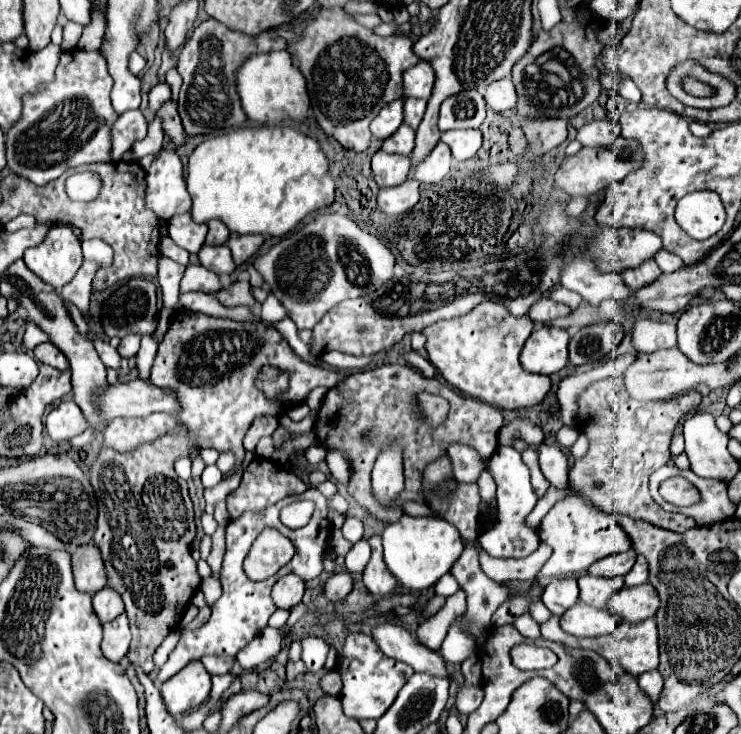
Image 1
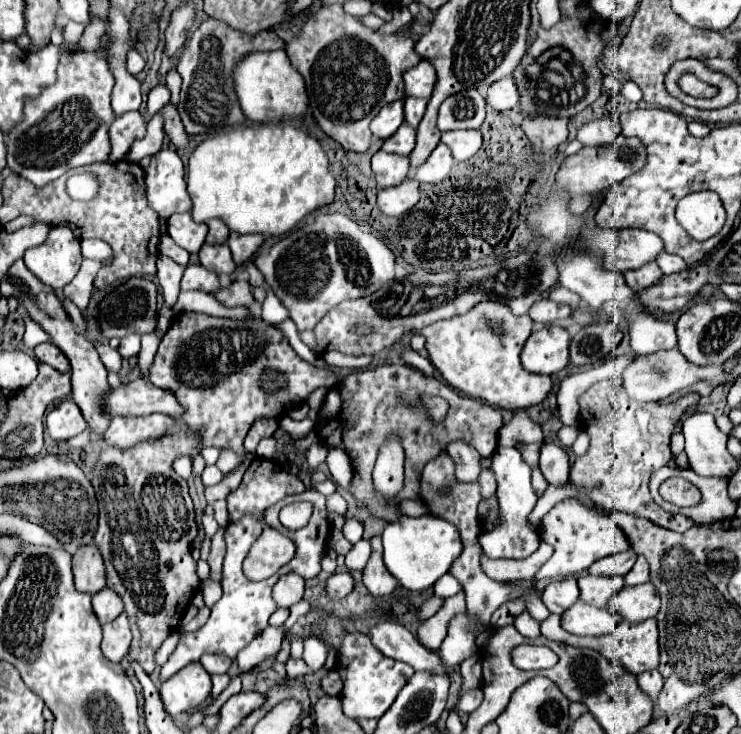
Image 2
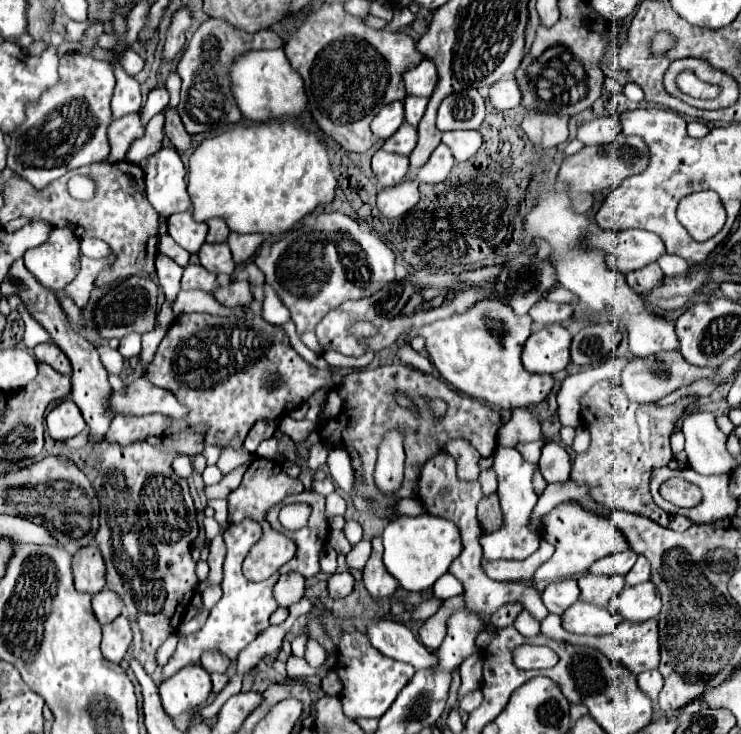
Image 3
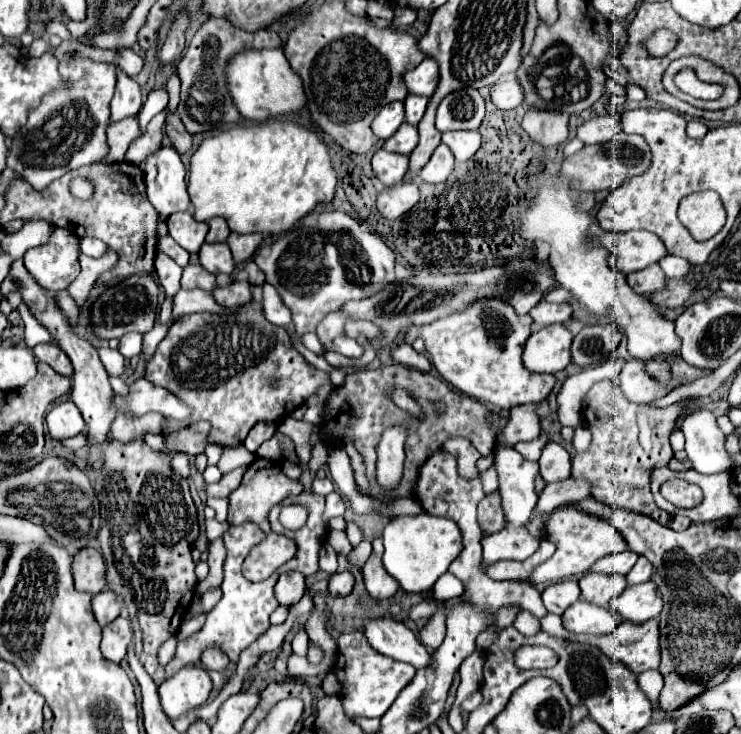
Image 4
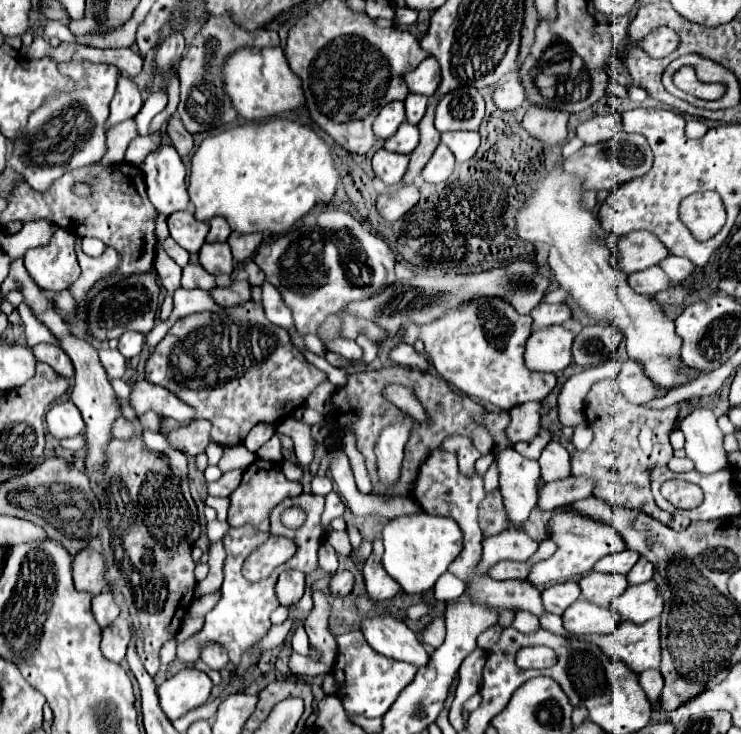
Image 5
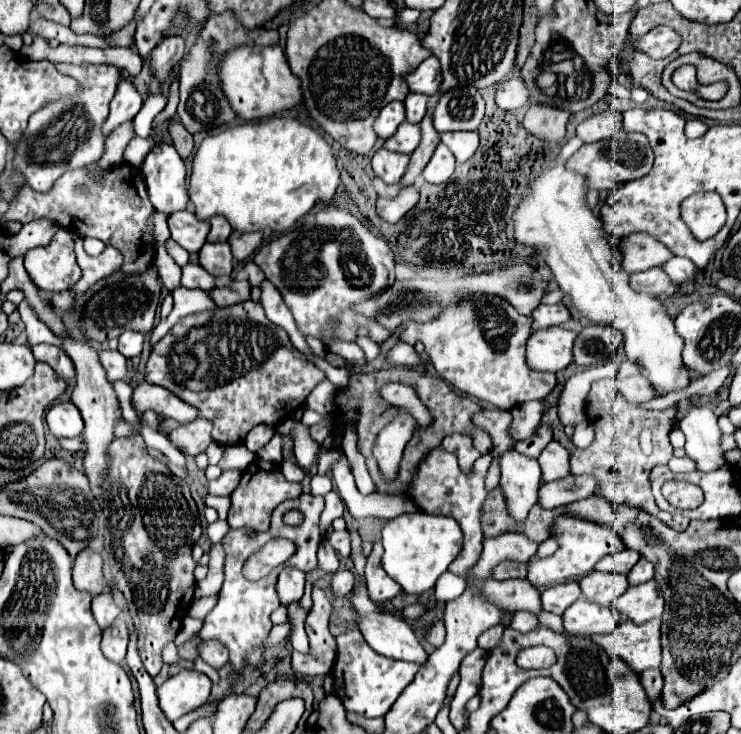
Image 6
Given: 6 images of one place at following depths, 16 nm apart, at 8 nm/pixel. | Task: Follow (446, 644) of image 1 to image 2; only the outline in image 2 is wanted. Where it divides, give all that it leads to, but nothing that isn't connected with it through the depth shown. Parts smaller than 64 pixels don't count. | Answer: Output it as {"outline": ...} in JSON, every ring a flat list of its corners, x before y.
{"outline":[[456,614,450,622,448,628,448,636,444,638,438,654,444,662,444,666,450,670,450,666,456,666,460,662,464,662,468,656,476,654,476,644,474,644,474,628,476,622,472,618,468,618,468,614]]}

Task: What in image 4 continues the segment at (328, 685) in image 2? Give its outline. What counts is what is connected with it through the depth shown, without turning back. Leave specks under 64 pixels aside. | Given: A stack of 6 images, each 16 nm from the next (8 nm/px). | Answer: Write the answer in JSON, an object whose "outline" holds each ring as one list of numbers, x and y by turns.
{"outline":[[330,670,326,676,324,676,324,680,322,680,322,690,326,692,326,694,338,694,340,692,340,682,336,680,336,672,334,670]]}

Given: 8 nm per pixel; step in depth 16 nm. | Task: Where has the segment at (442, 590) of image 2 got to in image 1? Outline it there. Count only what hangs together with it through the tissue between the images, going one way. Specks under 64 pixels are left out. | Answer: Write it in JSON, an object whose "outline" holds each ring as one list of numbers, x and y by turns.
{"outline":[[444,574,438,582,436,582,436,594,442,594,442,596,452,596,454,592,460,590,460,586,456,584,456,578,452,574]]}

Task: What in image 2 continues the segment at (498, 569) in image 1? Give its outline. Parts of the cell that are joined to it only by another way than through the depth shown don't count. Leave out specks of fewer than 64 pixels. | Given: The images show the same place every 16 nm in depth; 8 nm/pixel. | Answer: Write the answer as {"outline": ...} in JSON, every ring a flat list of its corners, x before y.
{"outline":[[540,542,540,548,524,558,524,560,488,560,482,552,482,570,498,582,512,582,512,580,532,580,538,568,552,556,552,548,544,542]]}

